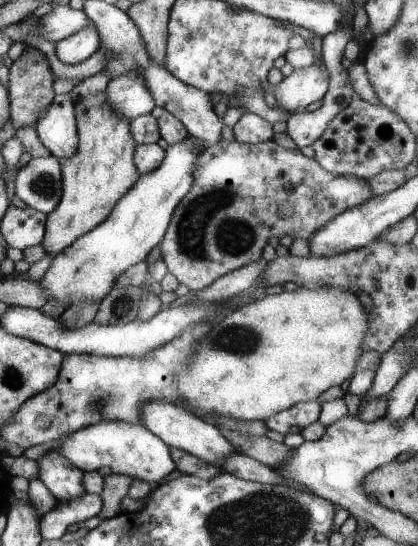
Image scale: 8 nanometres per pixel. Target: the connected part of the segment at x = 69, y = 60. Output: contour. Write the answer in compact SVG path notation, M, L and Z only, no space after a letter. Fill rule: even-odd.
M89 21L87 26L79 28L77 32L59 40L55 44L55 55L62 64L79 64L85 62L91 54L99 49L99 38L96 28Z

